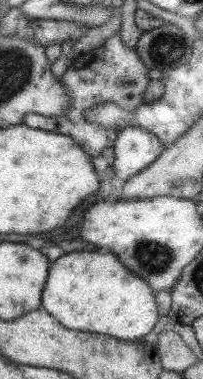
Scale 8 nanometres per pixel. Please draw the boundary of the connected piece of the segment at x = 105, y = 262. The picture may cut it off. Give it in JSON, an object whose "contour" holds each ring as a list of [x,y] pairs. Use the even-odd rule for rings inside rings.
{"contour":[[[77,251],[61,255],[57,263],[53,261],[49,267],[47,283],[40,301],[40,307],[67,329],[103,334],[121,341],[142,340],[157,323],[159,317],[154,291],[149,289],[149,285],[143,279],[133,277],[131,271],[127,271],[121,263],[117,263],[117,257],[111,251],[108,253]]]}

